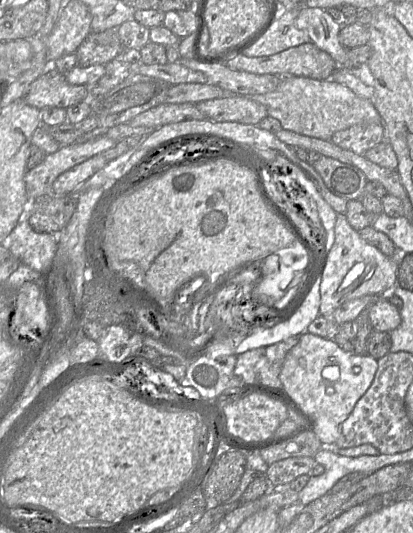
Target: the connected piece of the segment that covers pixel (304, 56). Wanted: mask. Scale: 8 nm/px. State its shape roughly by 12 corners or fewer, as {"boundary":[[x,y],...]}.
{"boundary":[[312,42],[270,56],[239,54],[230,69],[330,79],[332,57]]}

